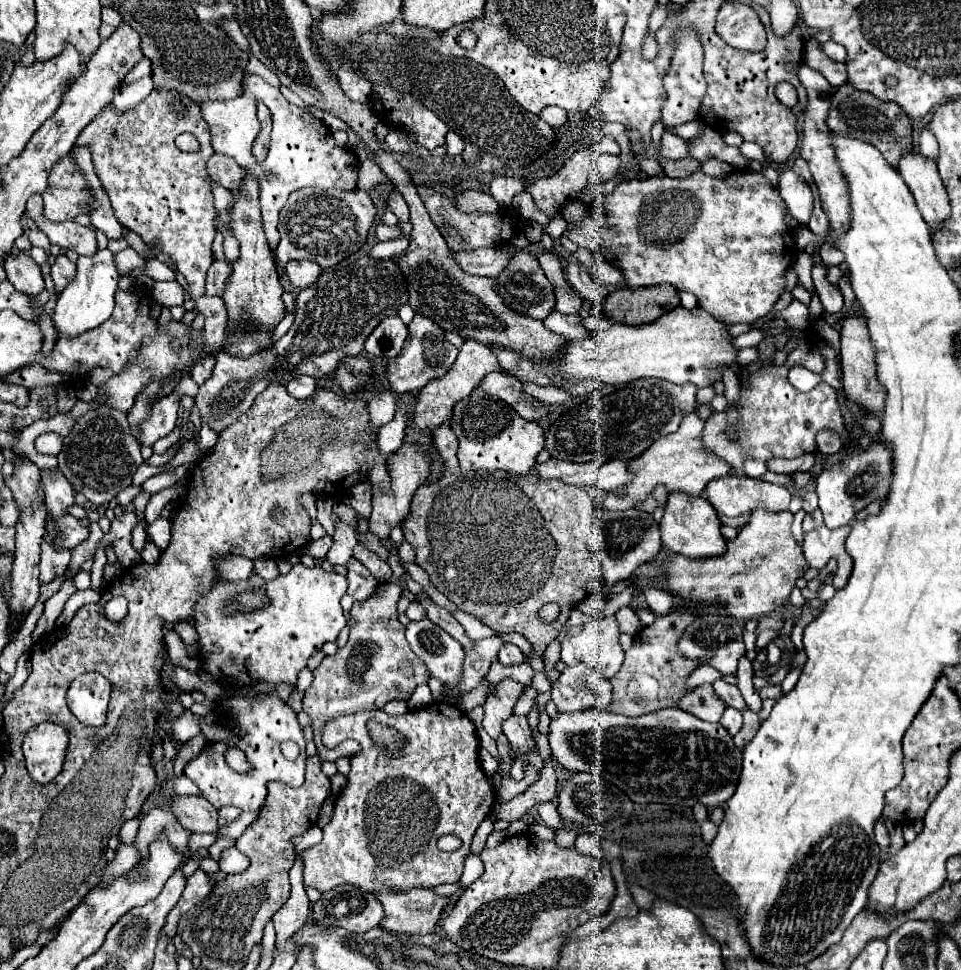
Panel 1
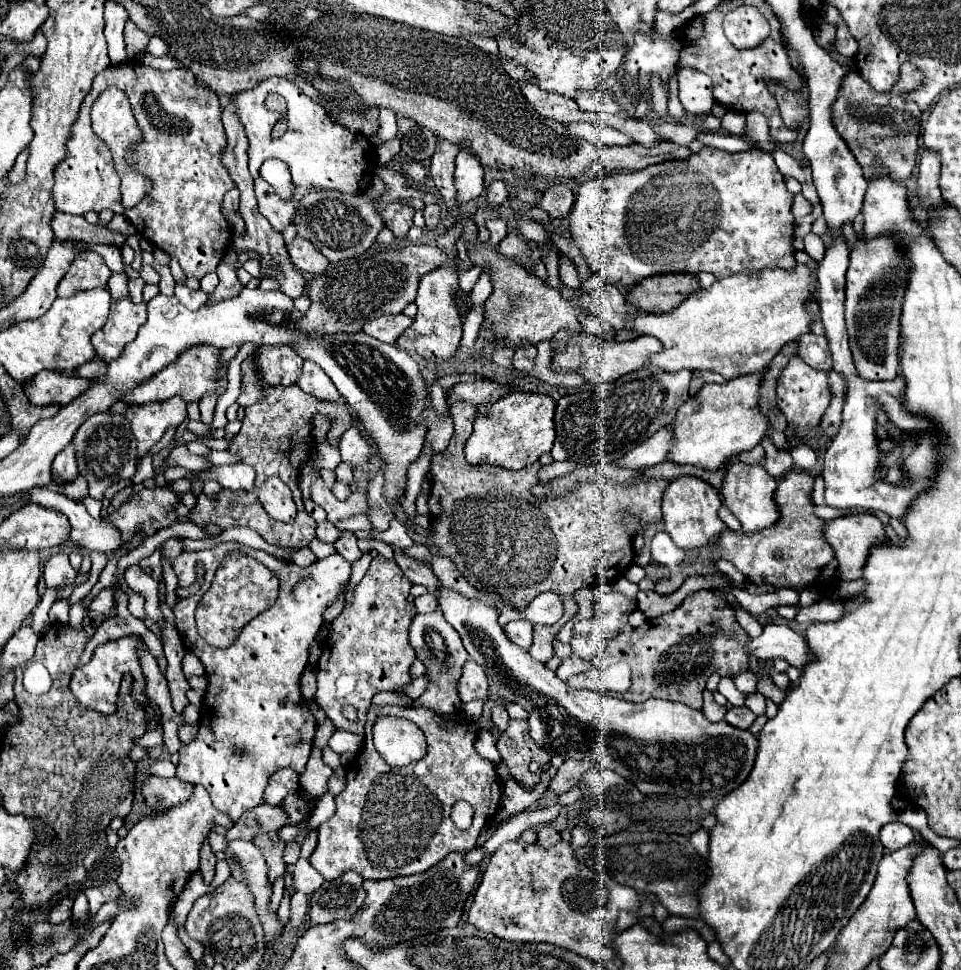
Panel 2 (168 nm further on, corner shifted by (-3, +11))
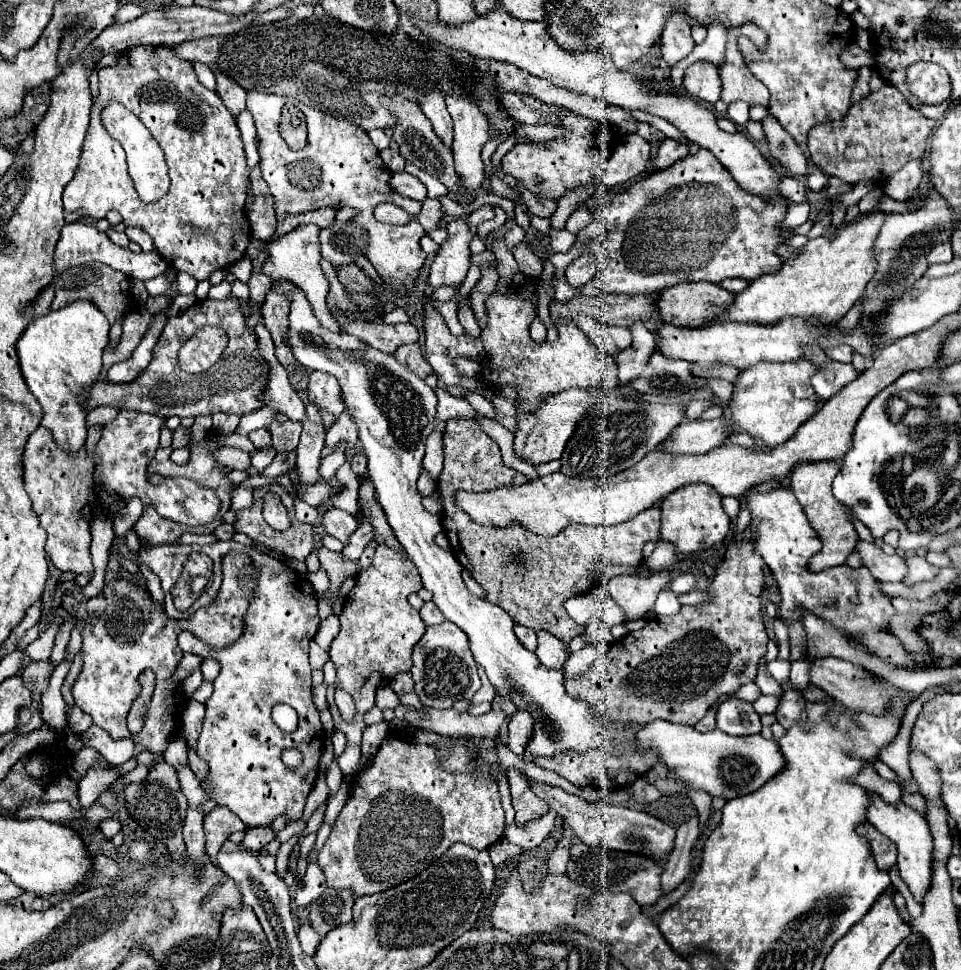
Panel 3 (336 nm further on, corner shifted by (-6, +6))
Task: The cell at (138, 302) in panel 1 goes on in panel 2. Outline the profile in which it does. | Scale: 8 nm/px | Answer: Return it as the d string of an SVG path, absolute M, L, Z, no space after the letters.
M130 297L114 301L106 325L92 335L92 345L98 357L104 359L106 363L118 359L124 347L132 339L136 339L136 333L144 323L144 319L146 319L146 303L134 305Z

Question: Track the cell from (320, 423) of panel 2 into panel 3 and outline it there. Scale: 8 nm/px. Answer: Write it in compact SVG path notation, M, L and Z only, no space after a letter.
M311 372L309 374L307 396L317 408L321 408L321 410L325 410L325 412L329 412L333 416L339 416L345 410L345 406L341 402L339 382L329 374Z

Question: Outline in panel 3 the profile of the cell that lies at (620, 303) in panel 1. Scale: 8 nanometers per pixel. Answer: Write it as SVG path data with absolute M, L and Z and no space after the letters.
M687 282L659 292L657 310L663 322L699 328L733 302L733 294L711 282Z

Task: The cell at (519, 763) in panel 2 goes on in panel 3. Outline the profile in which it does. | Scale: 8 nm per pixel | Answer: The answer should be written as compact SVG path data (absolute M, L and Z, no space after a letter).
M509 768L507 770L507 778L509 778L509 788L511 788L511 796L513 796L513 808L515 808L515 822L519 826L523 826L529 820L539 818L541 814L545 814L549 808L547 804L543 804L543 800L539 800L533 792L531 786L527 784L527 776L519 770L519 768Z

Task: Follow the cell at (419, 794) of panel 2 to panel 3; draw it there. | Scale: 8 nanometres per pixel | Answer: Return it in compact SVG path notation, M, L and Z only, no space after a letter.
M391 734L383 740L369 766L355 776L349 798L319 852L317 864L327 878L327 886L337 890L351 888L355 896L365 896L415 878L455 842L485 850L503 836L503 828L505 810L501 806L501 796L497 784L489 780L485 772L479 768L471 774L447 772L441 768L437 746L407 742L399 734Z

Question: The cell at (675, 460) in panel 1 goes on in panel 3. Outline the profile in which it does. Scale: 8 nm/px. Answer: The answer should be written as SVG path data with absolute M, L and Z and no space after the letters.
M807 360L797 362L763 362L743 370L735 384L729 400L731 418L723 418L727 424L727 434L749 434L759 438L763 446L779 446L791 438L797 428L817 412L817 400L809 378L815 372L815 364Z

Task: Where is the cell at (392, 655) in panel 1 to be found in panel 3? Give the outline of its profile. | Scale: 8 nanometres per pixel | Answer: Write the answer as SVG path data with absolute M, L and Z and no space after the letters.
M377 546L375 550L375 558L373 558L373 564L367 568L367 570L361 570L355 578L355 588L349 592L345 606L343 606L343 612L339 614L339 622L341 622L341 632L339 636L333 640L331 644L331 650L329 650L329 656L331 660L335 662L337 666L337 680L341 684L343 690L347 690L353 700L355 700L355 706L359 706L357 710L357 718L353 724L347 724L337 708L335 708L335 702L333 702L333 692L335 688L333 686L327 686L327 702L329 702L329 710L333 714L333 722L335 722L335 728L341 730L345 736L347 736L346 748L337 758L338 765L344 776L351 776L355 774L357 766L361 758L361 736L363 736L363 728L365 728L365 714L369 712L369 706L375 704L375 696L377 696L377 690L383 686L383 684L389 684L393 676L397 674L407 674L411 672L411 652L413 652L413 646L419 642L419 638L423 636L425 632L425 624L419 616L419 610L415 610L409 602L407 602L407 596L411 592L417 592L421 590L423 584L421 584L421 576L415 568L415 564L409 560L409 558L403 558L399 556L397 552L393 552L391 548L385 548L385 546Z

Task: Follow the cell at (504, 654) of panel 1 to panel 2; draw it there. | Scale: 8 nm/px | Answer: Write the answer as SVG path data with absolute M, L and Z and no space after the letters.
M512 621L512 623L504 625L504 631L508 631L508 637L516 645L520 645L524 649L528 649L532 645L532 637L534 637L532 623L528 623L528 621Z

